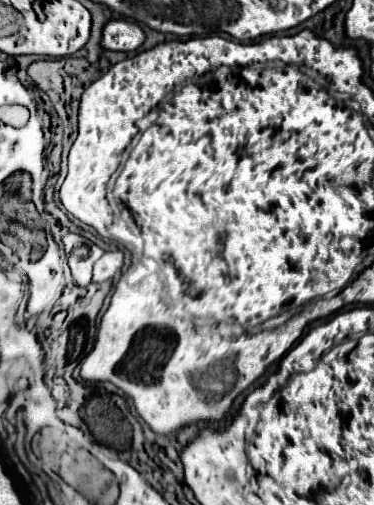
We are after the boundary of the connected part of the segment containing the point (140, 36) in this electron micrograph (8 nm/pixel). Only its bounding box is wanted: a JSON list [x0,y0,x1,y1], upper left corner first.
[101,19,145,51]

